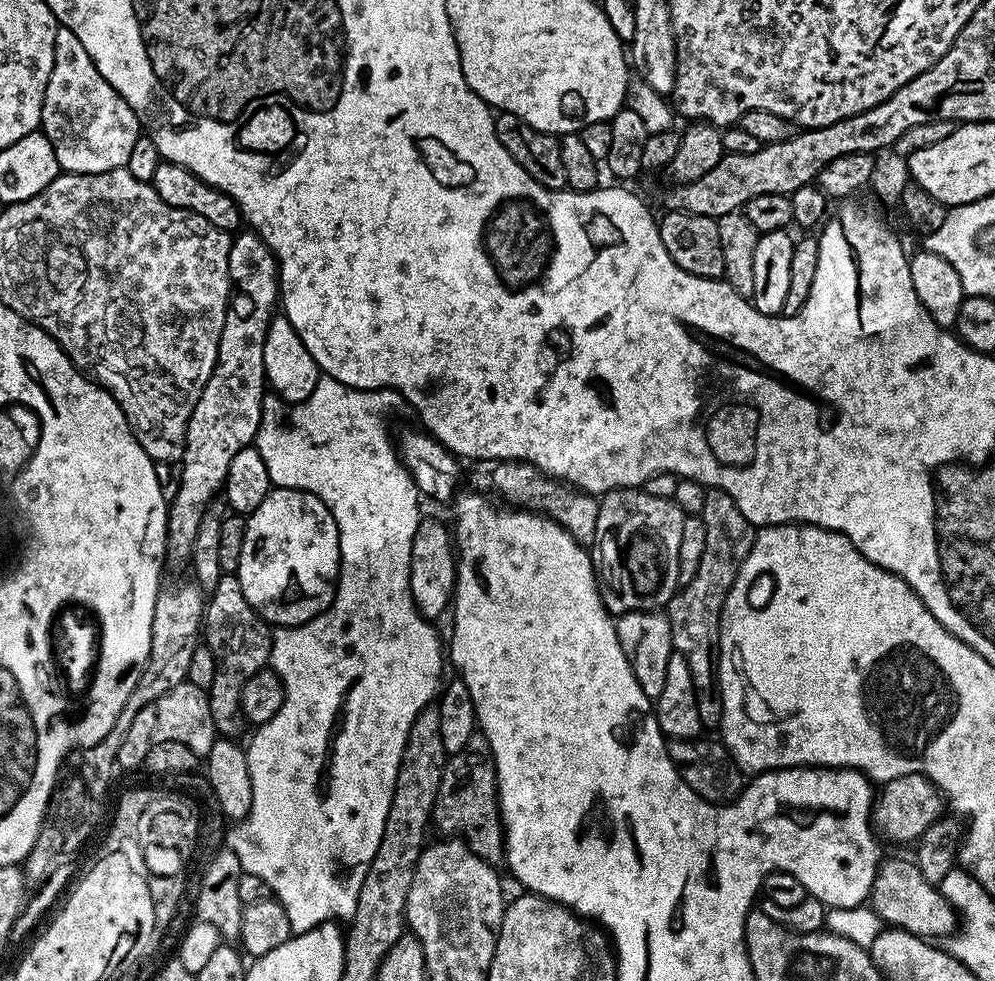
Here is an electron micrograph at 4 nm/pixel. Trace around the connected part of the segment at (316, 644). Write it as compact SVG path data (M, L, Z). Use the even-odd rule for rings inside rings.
M324 376L314 386L310 396L300 403L287 403L276 394L265 395L260 425L256 431L254 447L258 454L262 454L262 462L266 462L266 474L270 474L273 485L312 492L330 510L340 535L340 574L336 582L336 596L330 607L304 624L280 626L273 631L270 667L280 675L280 683L284 685L284 705L278 710L278 714L274 714L274 718L270 718L270 722L259 725L253 731L256 733L253 734L252 741L246 744L254 802L250 806L248 817L231 825L232 829L226 840L227 847L238 854L241 869L250 874L258 874L258 878L262 878L262 882L270 886L272 896L284 907L290 918L293 933L314 930L319 924L328 921L351 921L358 902L358 890L362 890L362 878L366 878L368 864L374 862L374 854L378 854L378 842L382 842L382 830L386 826L386 814L390 814L390 798L394 798L398 766L402 762L402 750L406 750L410 726L414 726L414 718L422 714L425 706L437 699L442 688L440 675L444 672L444 664L446 668L446 656L445 653L444 656L440 653L440 640L432 625L435 623L416 609L416 603L410 594L410 554L414 534L422 519L422 497L408 467L400 459L394 436L388 433L388 424L384 421L384 416L398 411L400 404L402 405L400 393L393 392L391 388L351 388L332 376Z

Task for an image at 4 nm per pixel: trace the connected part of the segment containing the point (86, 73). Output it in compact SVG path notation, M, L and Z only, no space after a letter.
M63 26L56 29L54 70L50 74L50 82L46 82L39 131L50 138L50 146L54 146L60 171L64 174L98 174L123 168L130 158L134 142L142 135L142 125L136 117L136 111L129 106L126 98L122 98L122 94L118 94L118 90L114 90L114 86L110 86L110 82L106 82L106 78L102 78L98 66L94 66L94 58L86 54L86 46L82 46L72 31Z

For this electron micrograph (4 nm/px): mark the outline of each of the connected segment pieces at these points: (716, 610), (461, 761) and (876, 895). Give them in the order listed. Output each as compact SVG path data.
M708 488L706 506L702 506L699 516L706 522L706 546L702 549L702 562L694 578L677 587L666 605L666 615L670 622L672 646L682 654L690 666L694 677L694 694L698 698L698 714L704 728L719 729L724 722L722 694L718 687L718 661L720 659L720 619L726 602L726 594L738 578L740 564L746 562L756 541L757 529L738 510L738 502L730 498L720 488Z
M482 734L470 738L468 747L460 752L451 753L444 766L442 782L436 799L436 809L432 812L431 823L441 828L444 834L459 834L468 845L489 864L496 866L505 859L504 833L506 831L500 818L500 801L496 799L496 763L487 749L488 739Z
M911 859L888 860L881 863L872 883L870 906L880 915L885 925L901 928L915 936L947 938L957 931L958 913L937 885L922 878L922 870Z

